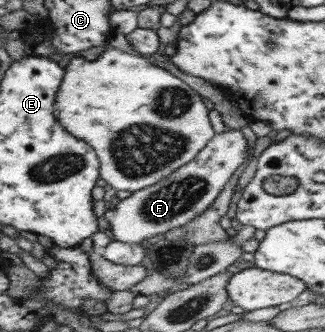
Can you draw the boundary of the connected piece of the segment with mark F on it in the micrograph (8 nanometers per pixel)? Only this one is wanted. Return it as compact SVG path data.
M229 130L216 133L193 162L177 169L159 183L135 191L130 197L121 199L114 209L107 209L101 219L103 226L110 227L115 241L136 245L141 244L145 239L183 226L199 215L199 212L207 210L235 171L245 163L249 164L253 156L254 149L249 147L241 131Z

